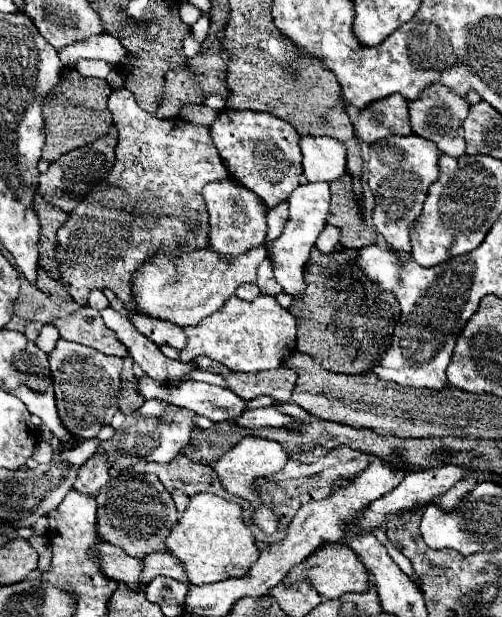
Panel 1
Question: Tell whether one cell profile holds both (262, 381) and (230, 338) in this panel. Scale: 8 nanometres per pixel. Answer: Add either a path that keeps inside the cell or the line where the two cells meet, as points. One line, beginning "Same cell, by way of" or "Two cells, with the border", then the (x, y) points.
Two cells, with the border (194, 361), (199, 356), (208, 356), (211, 360), (220, 362), (229, 370), (233, 370), (233, 372), (246, 373), (274, 370), (283, 365)

